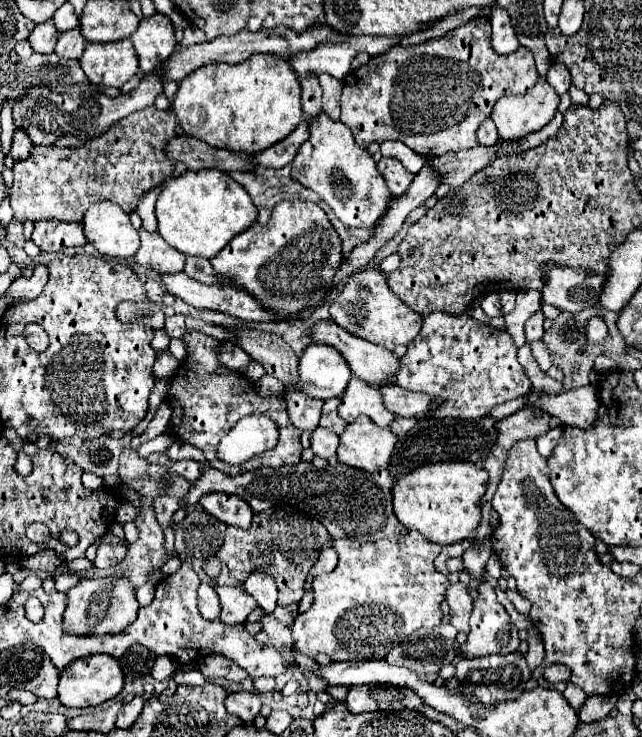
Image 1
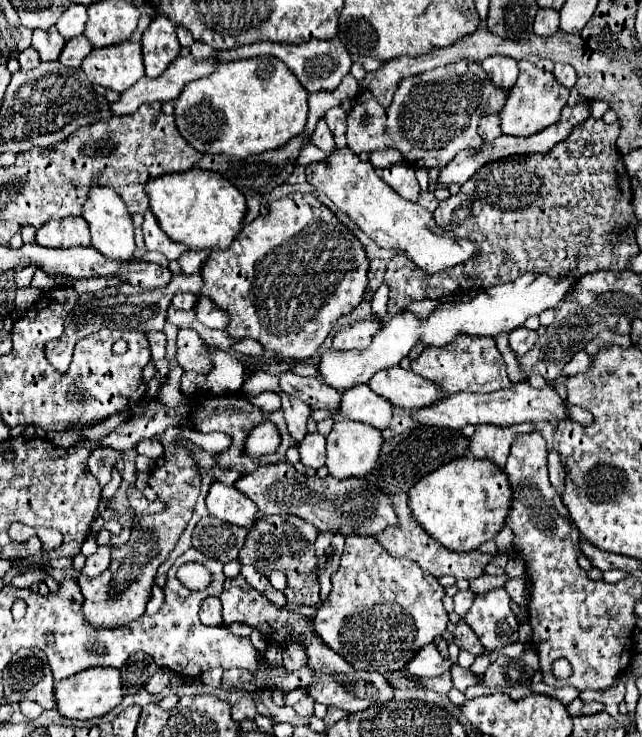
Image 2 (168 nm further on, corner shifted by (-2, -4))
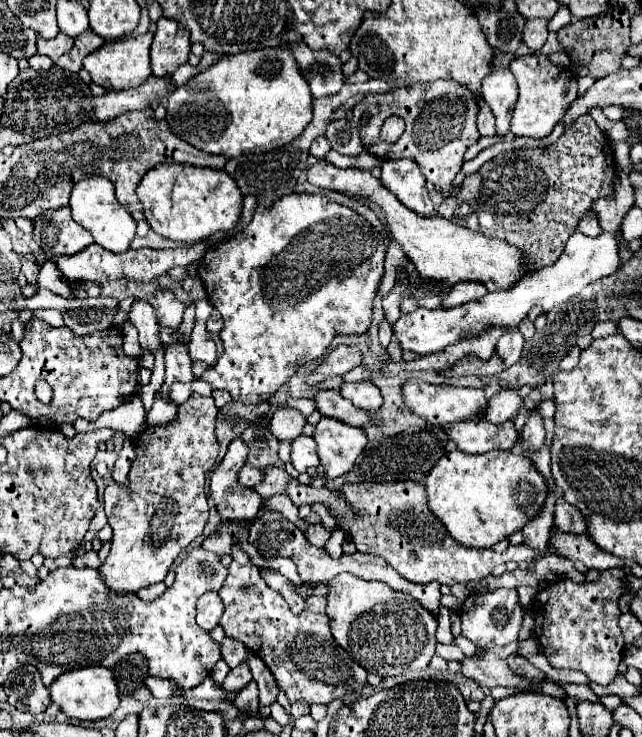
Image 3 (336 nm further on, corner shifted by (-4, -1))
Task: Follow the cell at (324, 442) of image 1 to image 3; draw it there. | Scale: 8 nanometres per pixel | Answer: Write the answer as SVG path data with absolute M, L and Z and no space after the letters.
M299 436L297 440L291 442L291 464L293 468L303 474L319 466L317 460L317 444L311 436Z

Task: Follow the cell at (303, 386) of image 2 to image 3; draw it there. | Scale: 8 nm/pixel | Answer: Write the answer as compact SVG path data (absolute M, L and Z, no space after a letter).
M323 390L317 394L315 398L315 404L317 404L317 410L323 414L323 416L329 416L329 418L337 418L349 426L379 426L379 418L373 418L371 414L367 412L361 412L359 408L355 408L353 404L349 404L349 400L345 400L339 392L335 390Z

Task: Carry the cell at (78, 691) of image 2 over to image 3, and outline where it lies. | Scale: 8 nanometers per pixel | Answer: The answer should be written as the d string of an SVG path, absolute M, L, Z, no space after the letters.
M87 666L81 670L65 672L65 676L59 676L53 680L49 686L51 700L57 704L69 718L79 718L79 720L101 720L107 718L115 712L119 706L119 696L117 696L117 684L113 680L113 672L103 666Z

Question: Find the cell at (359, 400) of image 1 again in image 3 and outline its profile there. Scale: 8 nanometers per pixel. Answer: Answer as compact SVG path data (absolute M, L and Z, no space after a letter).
M355 382L355 384L343 384L341 388L341 396L351 400L353 406L367 410L367 412L375 412L379 410L383 398L379 394L379 388L373 382Z

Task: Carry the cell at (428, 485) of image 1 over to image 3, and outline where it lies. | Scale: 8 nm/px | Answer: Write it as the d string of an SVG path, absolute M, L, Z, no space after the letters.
M453 450L453 452L445 454L445 456L433 466L433 470L429 472L425 484L427 484L427 494L429 494L429 508L431 508L431 512L445 524L447 532L449 532L459 544L463 544L463 546L467 546L467 548L491 548L491 546L495 546L497 542L509 538L511 534L523 530L523 526L525 526L529 520L533 520L533 518L543 510L545 498L547 498L547 490L549 490L545 478L537 472L537 468L535 468L521 452L513 452L513 450L509 450L509 452L497 452L497 450L493 450L493 452L487 452L485 456L481 456L481 454L471 456L471 454L465 454L465 452L461 452L461 450Z

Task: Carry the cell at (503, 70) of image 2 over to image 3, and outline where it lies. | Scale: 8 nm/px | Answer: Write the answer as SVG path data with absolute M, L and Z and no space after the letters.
M493 70L483 80L483 100L495 114L495 136L505 136L517 100L517 82L511 70Z

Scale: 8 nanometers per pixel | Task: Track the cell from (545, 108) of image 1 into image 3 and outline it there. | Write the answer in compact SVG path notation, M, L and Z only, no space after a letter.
M545 54L515 56L509 70L513 72L519 84L519 98L513 110L511 132L515 136L527 136L527 138L549 136L551 130L563 118L569 104L577 100L577 72L573 72L571 68L559 68L551 64L551 60Z

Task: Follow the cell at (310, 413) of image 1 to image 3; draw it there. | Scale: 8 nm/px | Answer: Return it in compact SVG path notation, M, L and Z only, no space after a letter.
M281 408L273 414L271 422L269 422L269 432L277 438L277 440L295 440L303 426L307 424L305 416L299 412L299 410L293 410L293 408Z

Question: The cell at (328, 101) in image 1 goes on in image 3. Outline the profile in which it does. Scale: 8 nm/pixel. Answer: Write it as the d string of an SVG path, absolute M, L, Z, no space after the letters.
M347 118L333 120L333 124L329 124L329 128L325 130L325 138L329 140L331 150L337 150L339 154L357 156L359 152L363 152L363 146L359 140L359 130L355 126L351 126L351 122Z

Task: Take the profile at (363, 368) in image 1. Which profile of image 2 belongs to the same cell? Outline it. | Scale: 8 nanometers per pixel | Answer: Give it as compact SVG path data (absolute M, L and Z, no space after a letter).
M399 365L391 367L389 371L377 371L371 377L369 387L377 395L389 399L395 407L405 409L421 409L445 397L435 383L429 383L421 375Z

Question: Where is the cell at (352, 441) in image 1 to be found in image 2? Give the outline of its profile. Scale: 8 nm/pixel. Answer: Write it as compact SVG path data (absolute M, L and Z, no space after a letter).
M349 419L335 421L331 433L325 439L327 439L327 461L325 461L325 465L329 467L329 473L337 479L367 475L371 469L375 469L375 463L379 461L379 451L383 447L383 435L379 429L365 425L365 423L349 421Z

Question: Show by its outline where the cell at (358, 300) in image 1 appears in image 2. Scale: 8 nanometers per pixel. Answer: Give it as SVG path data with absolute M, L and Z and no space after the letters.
M379 319L369 321L357 321L353 325L341 327L333 335L333 349L365 349L371 345L371 339L377 331L383 329L383 323Z

